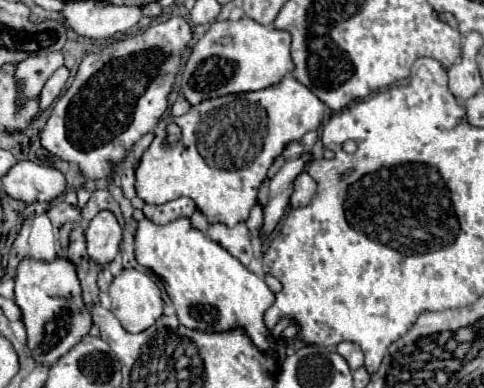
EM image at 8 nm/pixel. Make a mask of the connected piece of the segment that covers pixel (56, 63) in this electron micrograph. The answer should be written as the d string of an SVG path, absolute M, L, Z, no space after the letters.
M49 52L47 56L29 56L15 66L15 84L19 84L19 104L25 98L39 98L43 84L51 74L63 66L61 52Z

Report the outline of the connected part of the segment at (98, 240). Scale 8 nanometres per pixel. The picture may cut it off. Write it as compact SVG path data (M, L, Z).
M103 210L99 212L91 222L89 228L85 230L87 236L87 252L97 264L109 264L121 244L121 226L115 220L113 212Z

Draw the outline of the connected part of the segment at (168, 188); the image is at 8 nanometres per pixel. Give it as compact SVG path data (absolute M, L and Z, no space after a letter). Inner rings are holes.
M291 74L285 76L279 84L273 84L259 92L205 100L199 106L193 106L185 116L179 118L167 116L155 126L155 140L145 150L145 154L139 160L139 166L135 168L137 196L143 198L147 204L165 204L169 200L187 196L195 200L197 208L207 216L211 224L219 222L235 226L239 222L245 222L249 210L257 204L257 190L265 180L273 160L281 156L283 148L289 142L301 140L311 130L319 130L319 98L307 86L297 82ZM169 124L177 124L181 128L181 140L175 144L165 144ZM201 124L211 126L211 138L199 136Z

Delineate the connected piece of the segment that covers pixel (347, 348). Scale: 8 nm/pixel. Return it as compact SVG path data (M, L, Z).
M339 342L335 346L335 352L339 352L339 356L343 356L349 364L351 370L357 370L363 366L363 350L357 344L351 342Z

